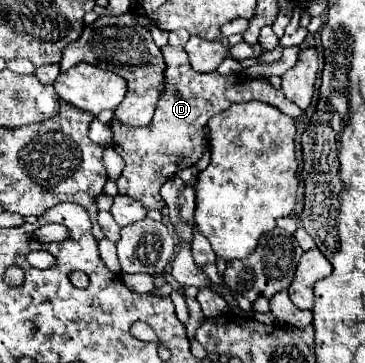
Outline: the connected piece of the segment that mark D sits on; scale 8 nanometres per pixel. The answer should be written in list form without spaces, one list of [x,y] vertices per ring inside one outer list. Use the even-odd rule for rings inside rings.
[[[162,47],[162,55],[166,61],[166,89],[156,105],[156,113],[150,127],[124,127],[118,121],[112,121],[112,145],[126,161],[126,167],[120,175],[118,191],[132,199],[138,199],[146,209],[162,209],[166,203],[160,197],[160,187],[178,171],[192,167],[202,153],[206,151],[206,133],[204,127],[210,117],[226,111],[232,103],[244,101],[264,101],[278,107],[288,117],[298,117],[302,111],[290,103],[284,93],[270,85],[268,79],[252,79],[248,75],[238,73],[222,77],[214,73],[196,73],[188,63],[188,55],[182,47]],[[238,85],[238,97],[236,97]]]

